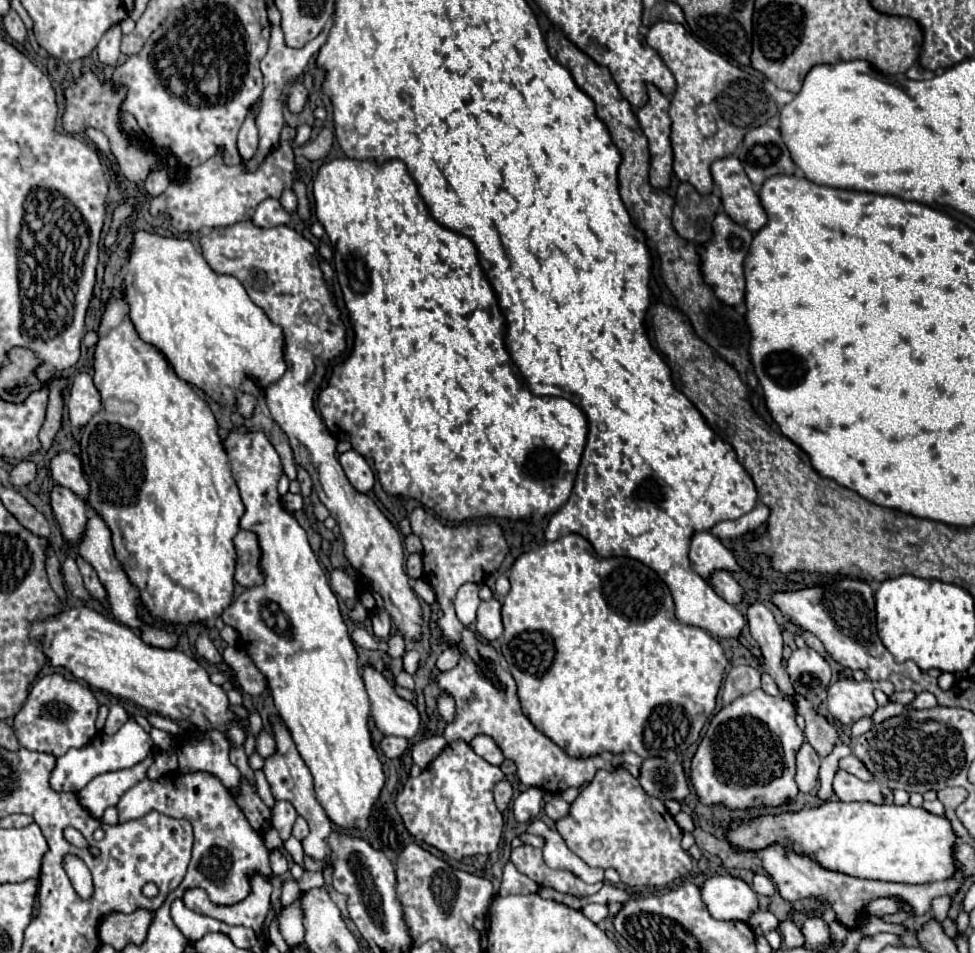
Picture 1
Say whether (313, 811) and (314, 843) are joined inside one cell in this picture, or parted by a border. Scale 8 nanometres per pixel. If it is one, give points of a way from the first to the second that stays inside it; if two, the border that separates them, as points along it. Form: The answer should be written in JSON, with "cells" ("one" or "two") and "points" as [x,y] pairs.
{"cells":"one","points":[[316,827]]}

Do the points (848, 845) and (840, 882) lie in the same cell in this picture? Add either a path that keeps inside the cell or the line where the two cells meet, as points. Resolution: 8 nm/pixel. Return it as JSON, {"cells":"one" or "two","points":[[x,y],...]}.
{"cells":"two","points":[[767,847],[773,842],[783,843],[796,853],[812,855],[826,869],[840,871],[840,873],[852,875],[852,877],[921,885]]}

